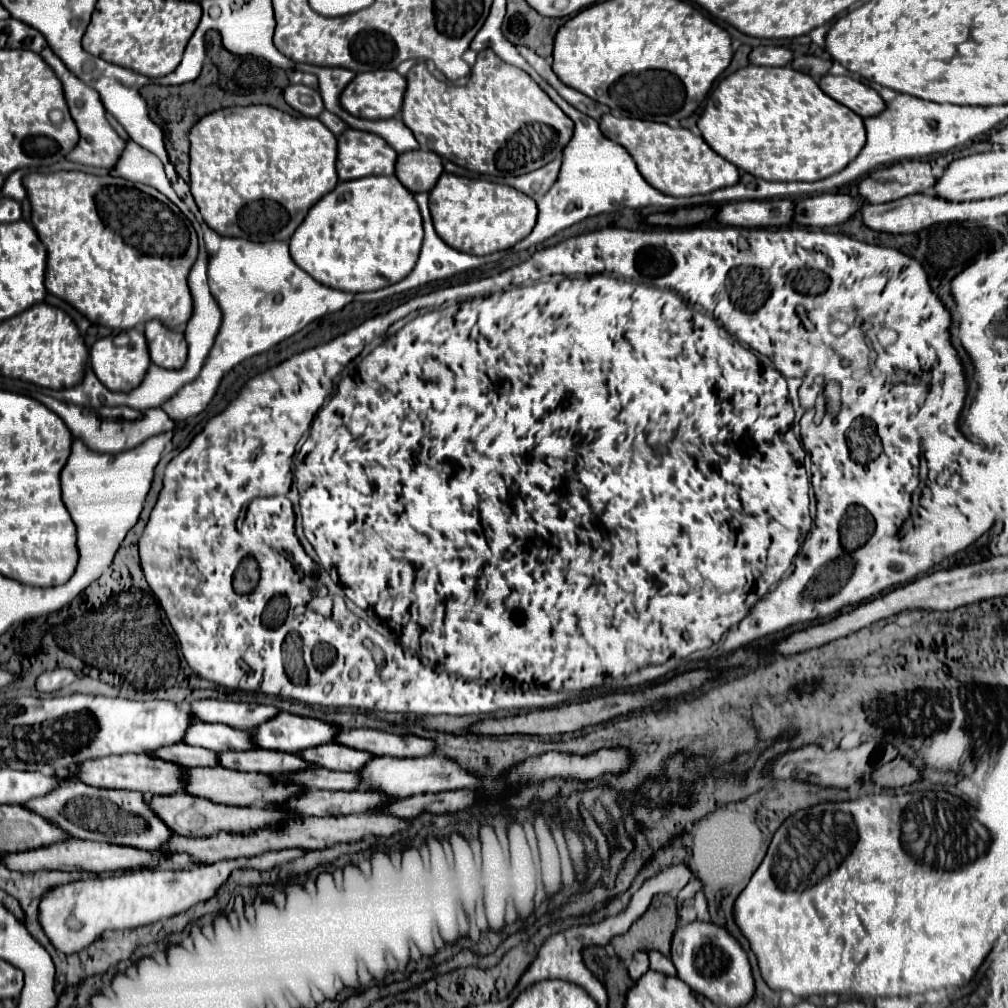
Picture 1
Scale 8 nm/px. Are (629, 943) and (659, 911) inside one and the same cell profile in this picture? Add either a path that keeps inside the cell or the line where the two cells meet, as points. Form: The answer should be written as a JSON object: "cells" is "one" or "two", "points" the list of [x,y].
{"cells":"one","points":[[645,928]]}

